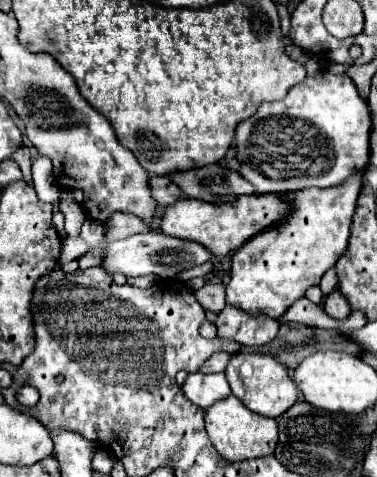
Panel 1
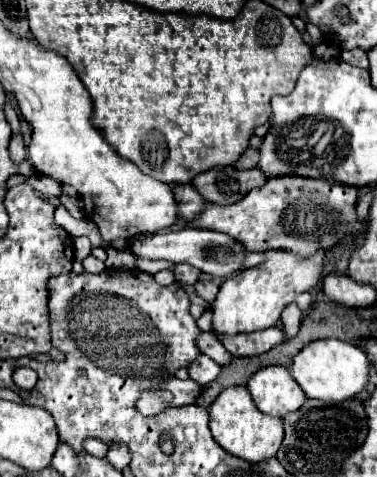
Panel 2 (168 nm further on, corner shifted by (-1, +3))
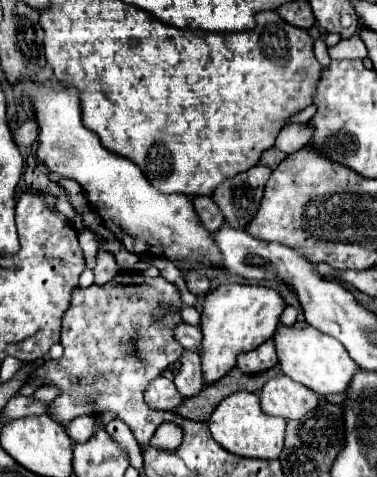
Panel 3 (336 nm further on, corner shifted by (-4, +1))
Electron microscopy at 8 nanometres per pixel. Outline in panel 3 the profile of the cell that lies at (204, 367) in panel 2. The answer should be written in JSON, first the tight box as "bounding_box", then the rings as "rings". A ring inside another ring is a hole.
{"bounding_box":[175,352,205,396],"rings":[[[183,352],[181,356],[181,368],[179,374],[175,376],[175,386],[183,396],[195,396],[199,390],[205,386],[205,376],[201,368],[201,358],[195,352]]]}

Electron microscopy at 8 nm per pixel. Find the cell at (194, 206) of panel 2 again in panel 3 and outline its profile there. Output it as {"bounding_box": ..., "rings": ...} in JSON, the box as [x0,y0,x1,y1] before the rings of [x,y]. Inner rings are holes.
{"bounding_box":[193,196,223,230],"rings":[[[193,196],[193,208],[205,230],[219,230],[223,224],[223,214],[219,214],[219,208],[209,196]]]}

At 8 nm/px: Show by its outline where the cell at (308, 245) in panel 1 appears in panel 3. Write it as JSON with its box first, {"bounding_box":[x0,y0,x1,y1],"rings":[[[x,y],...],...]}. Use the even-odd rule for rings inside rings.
{"bounding_box":[199,284,285,382],"rings":[[[223,284],[211,290],[211,294],[205,296],[199,324],[203,330],[201,362],[205,382],[215,382],[215,378],[221,378],[227,370],[231,370],[231,366],[235,366],[237,354],[249,352],[271,338],[283,310],[285,300],[275,288],[255,284]]]}

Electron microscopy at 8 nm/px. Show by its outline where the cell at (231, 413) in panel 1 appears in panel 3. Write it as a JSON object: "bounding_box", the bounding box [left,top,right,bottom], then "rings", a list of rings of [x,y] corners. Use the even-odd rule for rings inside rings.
{"bounding_box":[209,392,285,460],"rings":[[[235,392],[227,396],[211,414],[209,418],[209,430],[213,438],[231,454],[245,456],[245,458],[261,458],[261,460],[275,460],[279,458],[283,450],[283,432],[285,432],[285,420],[277,416],[263,414],[259,406],[259,398],[253,392]]]}

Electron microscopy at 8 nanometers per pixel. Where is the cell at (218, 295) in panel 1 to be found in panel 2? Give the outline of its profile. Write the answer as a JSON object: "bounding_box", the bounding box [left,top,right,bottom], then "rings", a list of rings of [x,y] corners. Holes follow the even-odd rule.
{"bounding_box":[194,280,218,304],"rings":[[[198,280],[196,284],[194,284],[194,288],[196,288],[196,294],[200,296],[200,298],[204,298],[208,304],[216,298],[216,294],[218,294],[218,284],[216,282],[212,282],[212,280]]]}

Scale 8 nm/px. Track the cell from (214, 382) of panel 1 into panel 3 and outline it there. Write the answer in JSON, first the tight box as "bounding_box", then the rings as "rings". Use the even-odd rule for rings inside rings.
{"bounding_box":[145,376,183,410],"rings":[[[159,376],[151,382],[151,386],[147,386],[145,402],[153,410],[175,410],[183,402],[183,396],[175,388],[173,380]]]}

